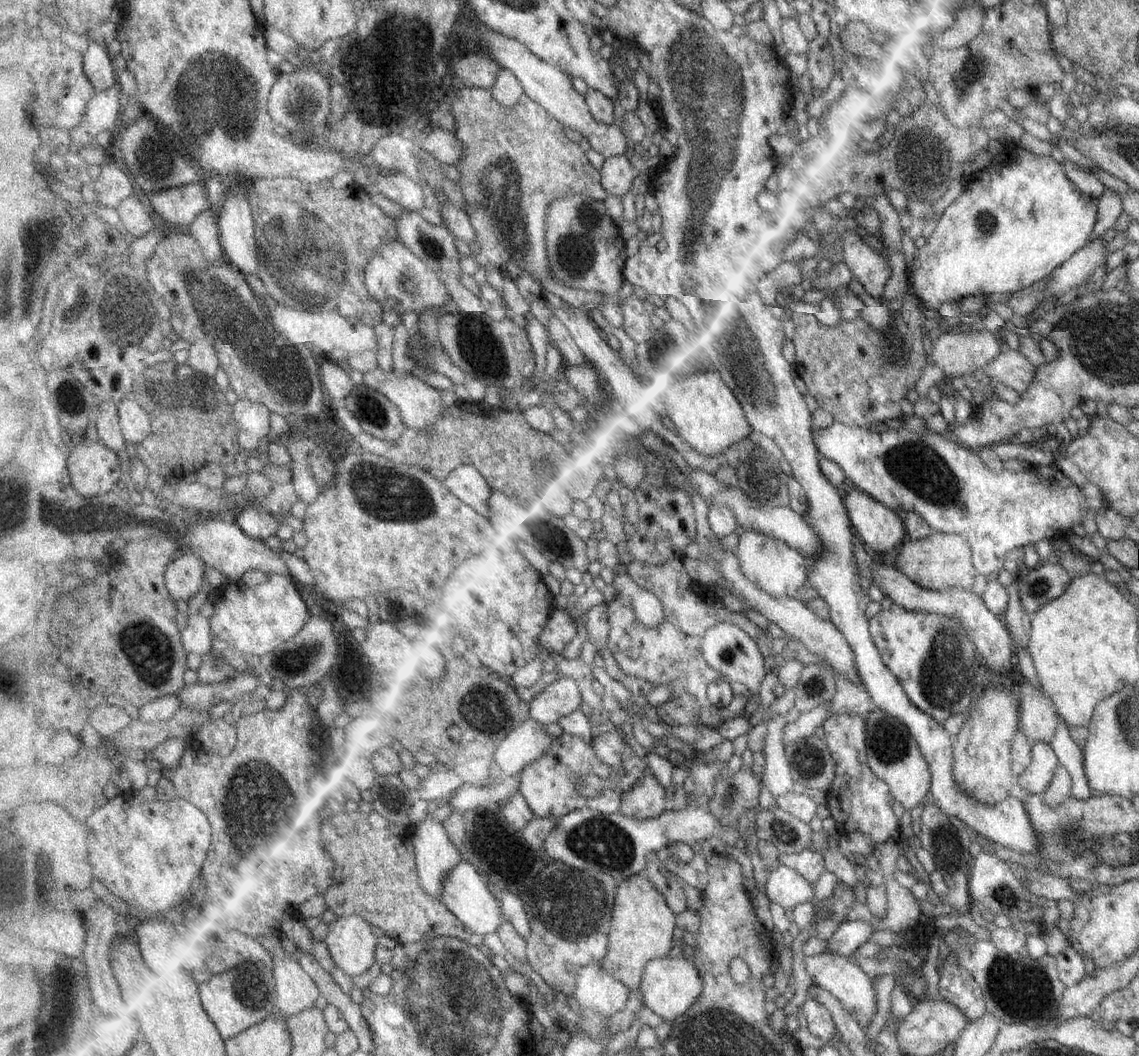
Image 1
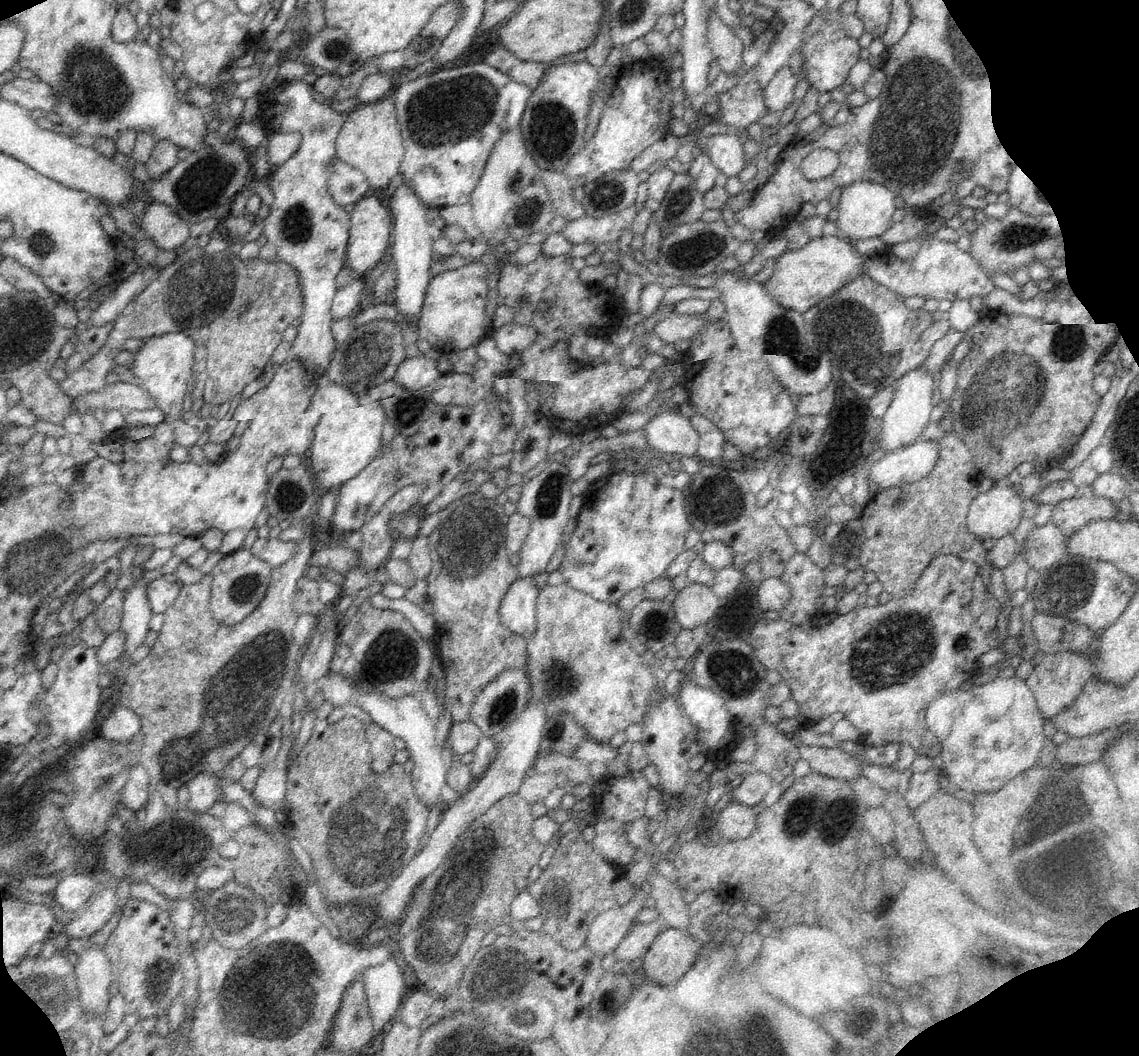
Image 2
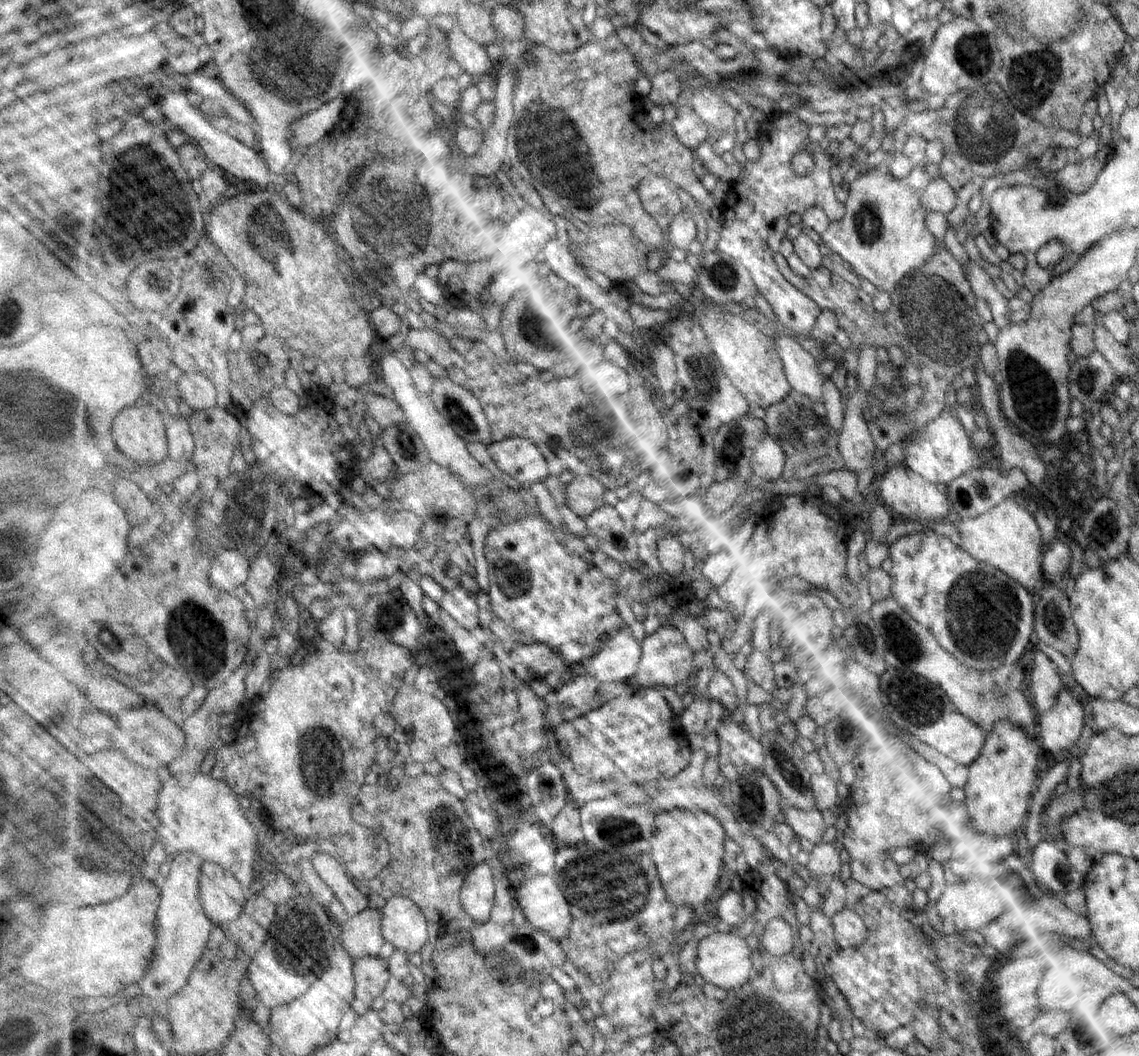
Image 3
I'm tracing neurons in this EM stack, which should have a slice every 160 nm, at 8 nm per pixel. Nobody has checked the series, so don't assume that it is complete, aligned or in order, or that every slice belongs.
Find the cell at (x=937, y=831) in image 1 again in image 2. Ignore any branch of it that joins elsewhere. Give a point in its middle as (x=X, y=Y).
(x=634, y=12)

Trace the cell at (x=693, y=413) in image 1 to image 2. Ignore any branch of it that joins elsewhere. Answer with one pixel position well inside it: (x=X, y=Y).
(x=347, y=434)

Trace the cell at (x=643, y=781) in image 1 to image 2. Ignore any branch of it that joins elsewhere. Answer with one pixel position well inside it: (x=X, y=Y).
(x=671, y=328)

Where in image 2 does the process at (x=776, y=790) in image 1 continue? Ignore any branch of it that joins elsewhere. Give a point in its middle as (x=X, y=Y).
(x=609, y=227)

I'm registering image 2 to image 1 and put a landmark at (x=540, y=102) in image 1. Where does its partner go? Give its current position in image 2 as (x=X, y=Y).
(x=131, y=704)

